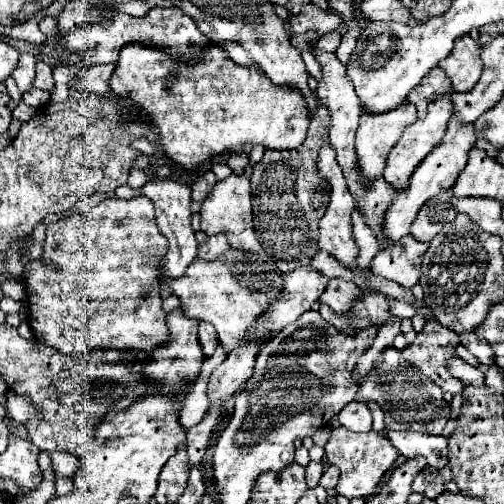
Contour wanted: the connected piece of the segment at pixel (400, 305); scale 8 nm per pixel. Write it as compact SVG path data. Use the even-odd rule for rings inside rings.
M391 299L391 307L389 307L389 309L391 309L391 313L397 315L397 317L413 317L413 315L415 315L415 309L413 309L411 305L399 301L399 299Z

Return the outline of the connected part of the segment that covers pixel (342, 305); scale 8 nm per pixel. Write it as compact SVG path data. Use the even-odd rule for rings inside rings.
M331 279L319 297L319 303L329 305L335 313L347 313L353 307L353 299L361 295L361 289L353 281Z

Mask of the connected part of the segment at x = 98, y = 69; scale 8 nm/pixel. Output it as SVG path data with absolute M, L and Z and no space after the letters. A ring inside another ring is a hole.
M113 63L93 65L93 67L87 67L87 69L79 71L77 79L83 83L85 89L89 89L97 95L105 95L109 91L109 77L113 75L113 69L115 69Z

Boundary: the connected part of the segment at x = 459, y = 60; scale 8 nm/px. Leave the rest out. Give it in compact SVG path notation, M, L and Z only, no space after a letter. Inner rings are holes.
M468 34L458 38L449 57L441 61L441 69L451 79L453 91L459 91L459 93L471 91L483 71L479 43Z

